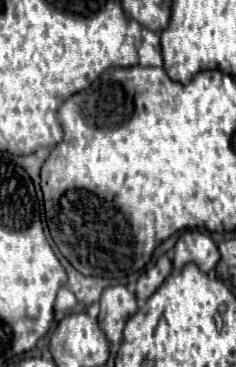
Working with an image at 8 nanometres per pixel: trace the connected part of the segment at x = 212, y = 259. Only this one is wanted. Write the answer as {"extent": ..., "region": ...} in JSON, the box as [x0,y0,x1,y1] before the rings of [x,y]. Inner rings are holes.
{"extent":[173,230,219,272],"region":[[[189,230],[185,234],[181,234],[181,238],[175,244],[175,254],[173,254],[173,266],[179,270],[183,264],[193,262],[197,264],[203,272],[209,272],[217,266],[219,262],[219,250],[215,246],[215,242],[195,230]]]}

